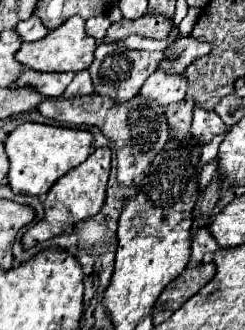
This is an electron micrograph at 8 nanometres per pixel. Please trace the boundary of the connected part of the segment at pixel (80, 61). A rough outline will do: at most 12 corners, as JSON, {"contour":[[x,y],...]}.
{"contour":[[66,20],[46,38],[24,42],[20,64],[38,72],[80,72],[98,40],[86,20]]}

